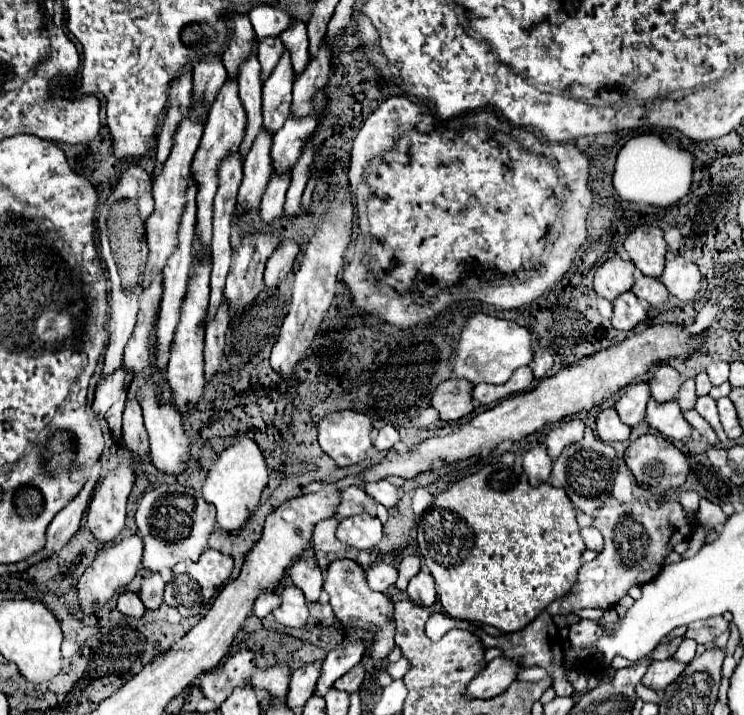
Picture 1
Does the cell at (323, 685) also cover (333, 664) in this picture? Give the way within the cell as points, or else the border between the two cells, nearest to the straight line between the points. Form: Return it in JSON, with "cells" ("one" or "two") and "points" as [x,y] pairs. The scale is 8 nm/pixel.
{"cells":"one","points":[[329,675]]}

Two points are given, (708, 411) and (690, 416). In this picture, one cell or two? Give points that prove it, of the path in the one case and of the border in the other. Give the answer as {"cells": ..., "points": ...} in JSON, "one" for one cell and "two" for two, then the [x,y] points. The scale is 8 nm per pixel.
{"cells":"two","points":[[695,409],[712,426],[712,429],[714,429],[714,431],[716,432],[719,441]]}

